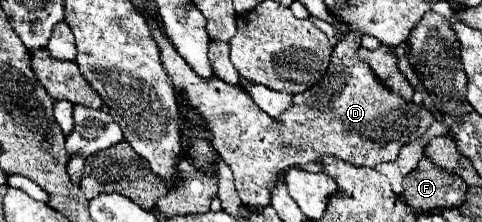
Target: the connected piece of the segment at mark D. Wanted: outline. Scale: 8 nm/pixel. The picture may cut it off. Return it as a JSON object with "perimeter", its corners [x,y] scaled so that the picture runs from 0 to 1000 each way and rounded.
{"perimeter":[[[313,72],[305,99],[334,225],[334,279],[355,378],[367,405],[384,405],[392,468],[425,523],[429,586],[442,604],[442,649],[459,694],[459,721],[483,766],[488,847],[508,928],[554,928],[558,829],[566,829],[575,775],[600,748],[662,730],[670,694],[691,694],[724,739],[766,757],[811,730],[824,712],[836,649],[865,631],[898,550],[898,514],[882,477],[840,459],[820,414],[790,396],[790,369],[778,360],[770,306],[741,252],[745,180],[737,162],[716,162],[691,216],[674,342],[637,414],[608,423],[604,486],[583,514],[583,550],[571,550],[504,396],[471,378],[450,342],[417,360],[326,126],[326,99]]]}

